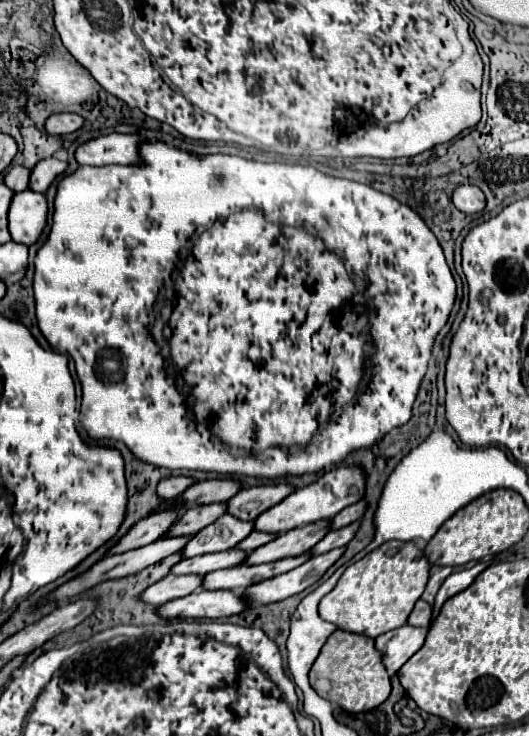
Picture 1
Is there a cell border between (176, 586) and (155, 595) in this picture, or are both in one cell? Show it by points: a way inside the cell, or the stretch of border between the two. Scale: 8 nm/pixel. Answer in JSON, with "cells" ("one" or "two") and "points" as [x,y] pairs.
{"cells":"one","points":[[165,592]]}

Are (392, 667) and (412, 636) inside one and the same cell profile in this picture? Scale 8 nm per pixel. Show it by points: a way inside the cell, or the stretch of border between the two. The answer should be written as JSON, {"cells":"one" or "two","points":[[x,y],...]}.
{"cells":"one","points":[[399,652]]}

